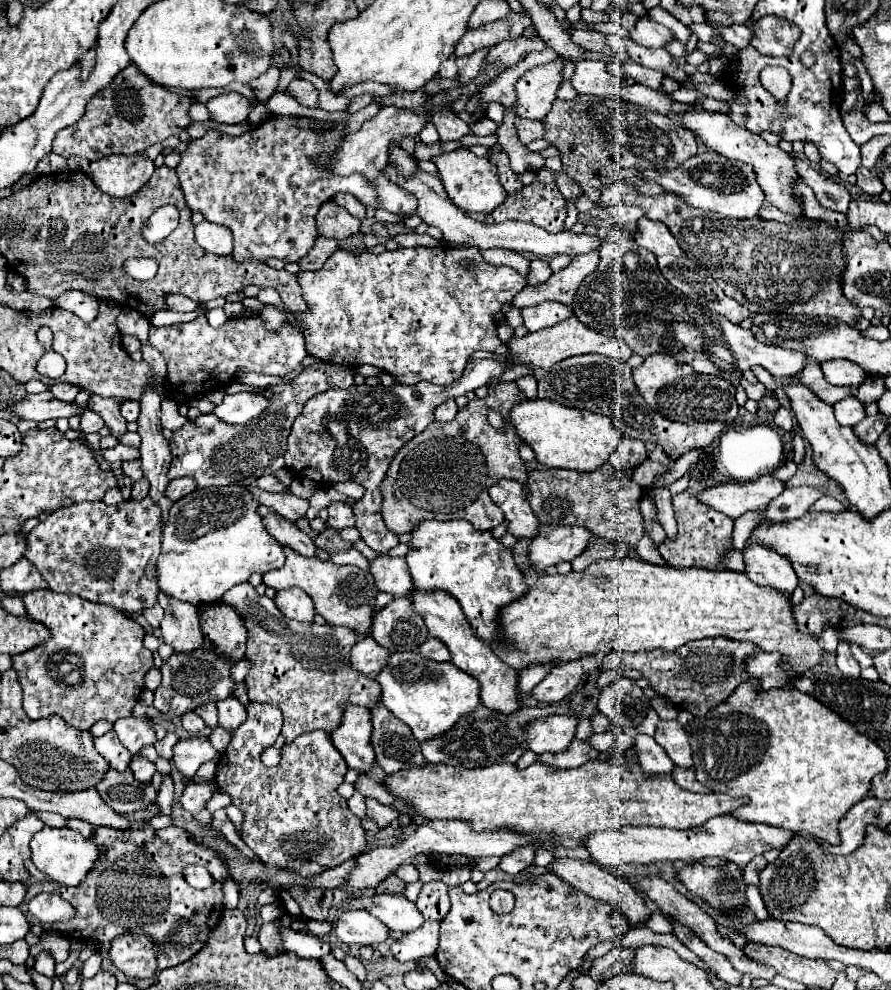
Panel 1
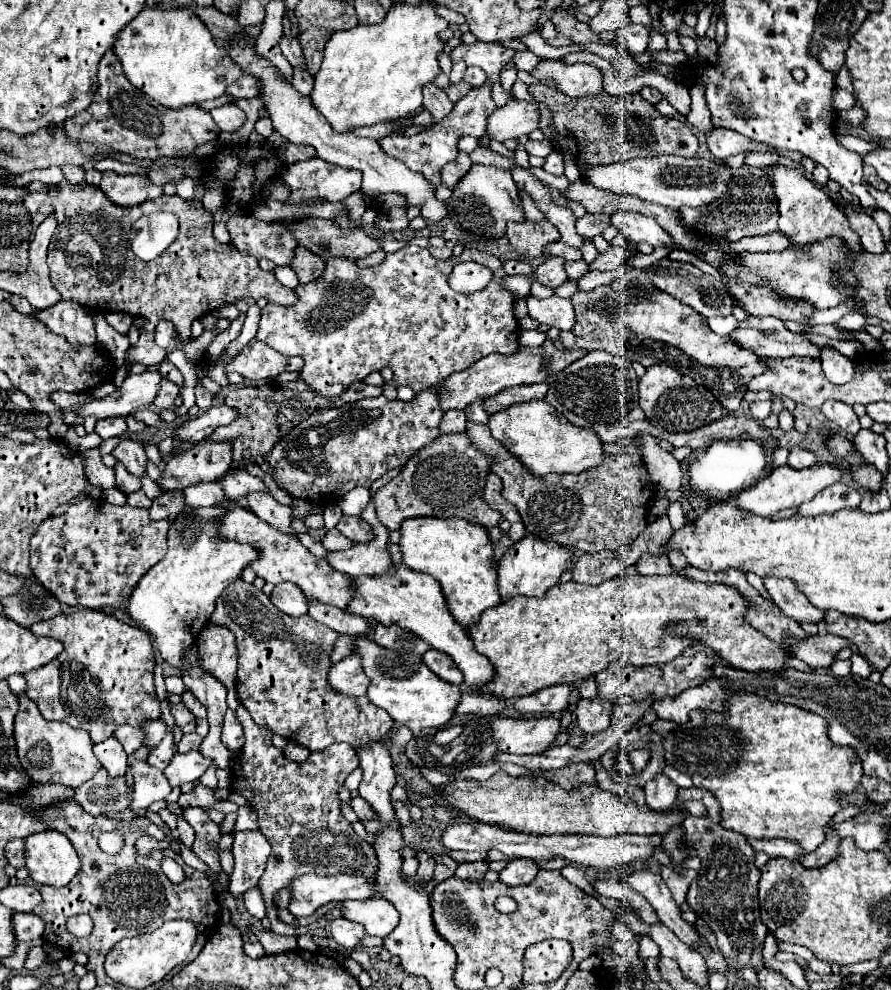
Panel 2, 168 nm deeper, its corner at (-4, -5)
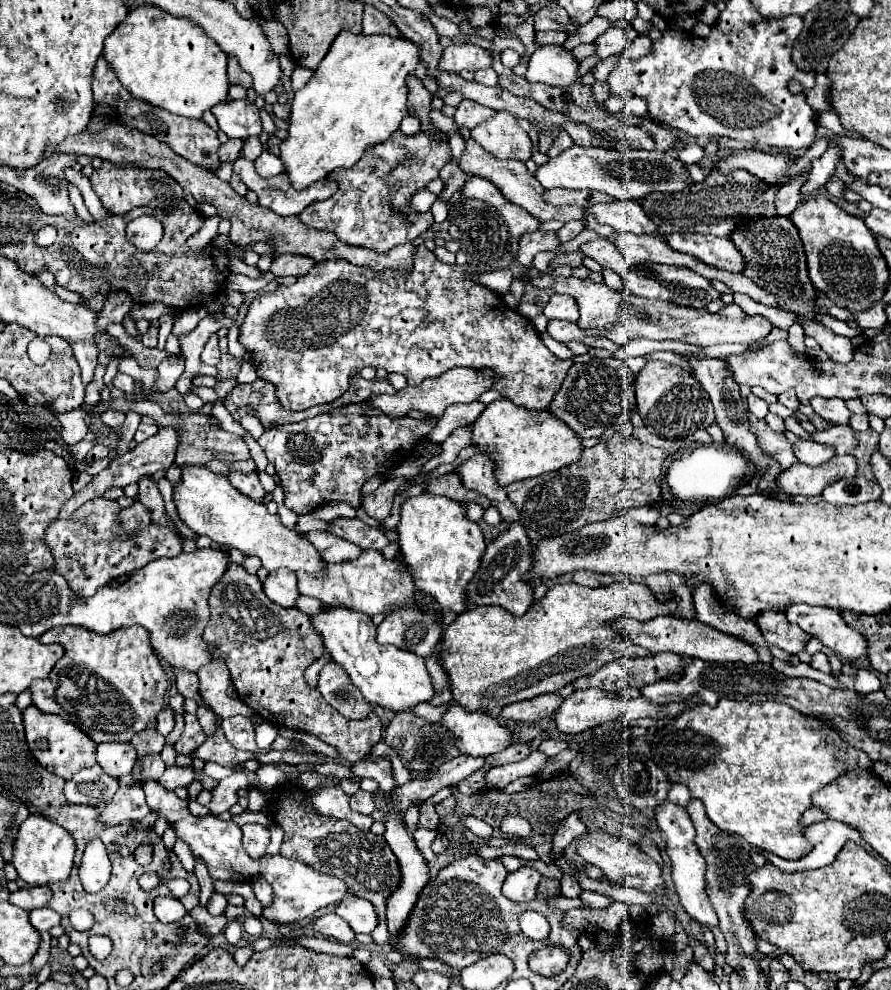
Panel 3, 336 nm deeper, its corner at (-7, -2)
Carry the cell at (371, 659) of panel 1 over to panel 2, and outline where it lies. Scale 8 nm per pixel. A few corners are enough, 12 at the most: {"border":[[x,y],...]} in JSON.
{"border":[[356,653],[332,665],[332,689],[364,695],[370,679]]}

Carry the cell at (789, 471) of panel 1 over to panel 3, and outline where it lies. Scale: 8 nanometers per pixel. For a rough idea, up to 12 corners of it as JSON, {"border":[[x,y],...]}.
{"border":[[793,432],[793,442],[799,462],[819,466],[835,456],[831,446],[801,440]]}

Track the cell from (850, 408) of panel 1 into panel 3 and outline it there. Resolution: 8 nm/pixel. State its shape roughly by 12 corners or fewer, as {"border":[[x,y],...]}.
{"border":[[813,398],[815,414],[847,424],[851,412],[841,398]]}

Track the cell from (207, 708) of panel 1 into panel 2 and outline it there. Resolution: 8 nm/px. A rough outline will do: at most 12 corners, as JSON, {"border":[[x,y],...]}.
{"border":[[186,689],[182,703],[194,717],[206,719],[206,707]]}

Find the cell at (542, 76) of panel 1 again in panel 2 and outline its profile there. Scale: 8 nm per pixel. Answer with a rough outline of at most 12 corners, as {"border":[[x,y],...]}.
{"border":[[514,99],[488,117],[488,137],[518,139],[538,129],[538,105]]}

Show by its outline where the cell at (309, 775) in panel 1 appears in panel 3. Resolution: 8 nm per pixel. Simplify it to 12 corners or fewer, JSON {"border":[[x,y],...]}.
{"border":[[279,786],[271,806],[285,830],[279,854],[341,878],[379,918],[401,882],[383,836],[311,814],[305,788]]}

